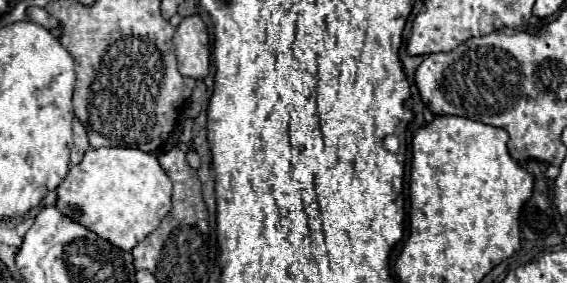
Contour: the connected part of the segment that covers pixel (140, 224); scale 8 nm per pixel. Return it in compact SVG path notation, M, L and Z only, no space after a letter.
M99 147L87 149L81 163L71 165L67 177L57 187L57 205L63 215L73 219L79 225L85 225L105 241L113 243L123 251L131 251L139 241L143 241L155 227L159 227L161 219L171 211L171 179L161 169L157 157L153 153L145 153L139 149L127 147Z

